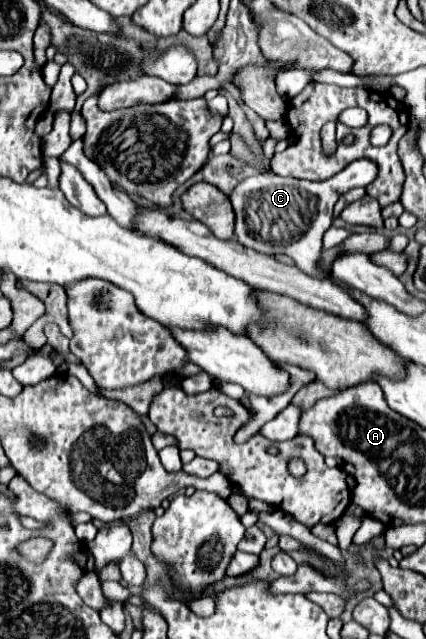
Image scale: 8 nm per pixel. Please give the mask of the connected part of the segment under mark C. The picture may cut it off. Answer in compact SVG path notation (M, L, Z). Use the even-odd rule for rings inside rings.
M354 160L338 172L336 176L324 180L324 182L308 182L308 180L296 180L296 178L282 178L276 174L256 174L250 176L248 180L240 182L234 194L230 194L234 212L236 212L236 240L248 248L254 248L258 252L282 252L294 258L296 266L304 270L310 276L320 276L328 278L330 274L322 272L318 262L320 262L320 252L322 252L322 234L330 228L332 224L332 208L336 200L342 196L340 190L352 190L360 186L368 186L376 178L376 164L370 164L368 160Z

